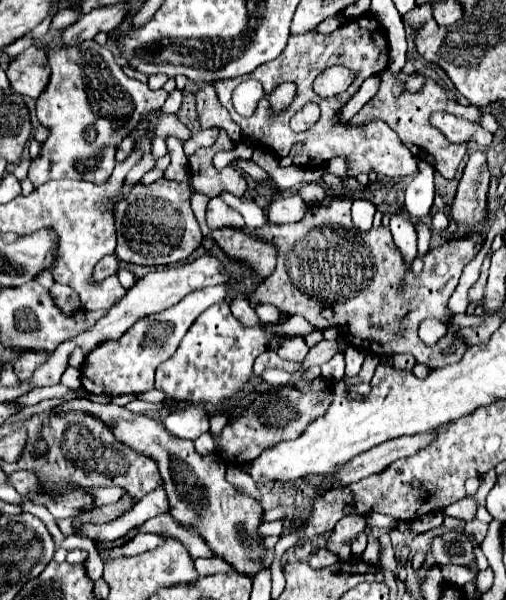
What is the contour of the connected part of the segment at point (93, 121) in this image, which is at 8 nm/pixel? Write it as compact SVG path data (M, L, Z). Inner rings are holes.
M47 31L47 35L35 43L49 47L51 79L45 91L37 99L37 117L45 127L49 127L51 135L41 145L41 155L31 161L29 179L35 187L51 179L65 179L65 177L83 179L91 183L105 183L105 179L111 175L115 167L115 151L121 139L127 137L127 127L131 127L131 123L135 123L139 115L147 115L149 111L161 109L167 99L167 93L163 89L153 91L145 83L127 77L121 65L115 61L113 53L95 41L63 47L63 43L59 43L59 31Z

